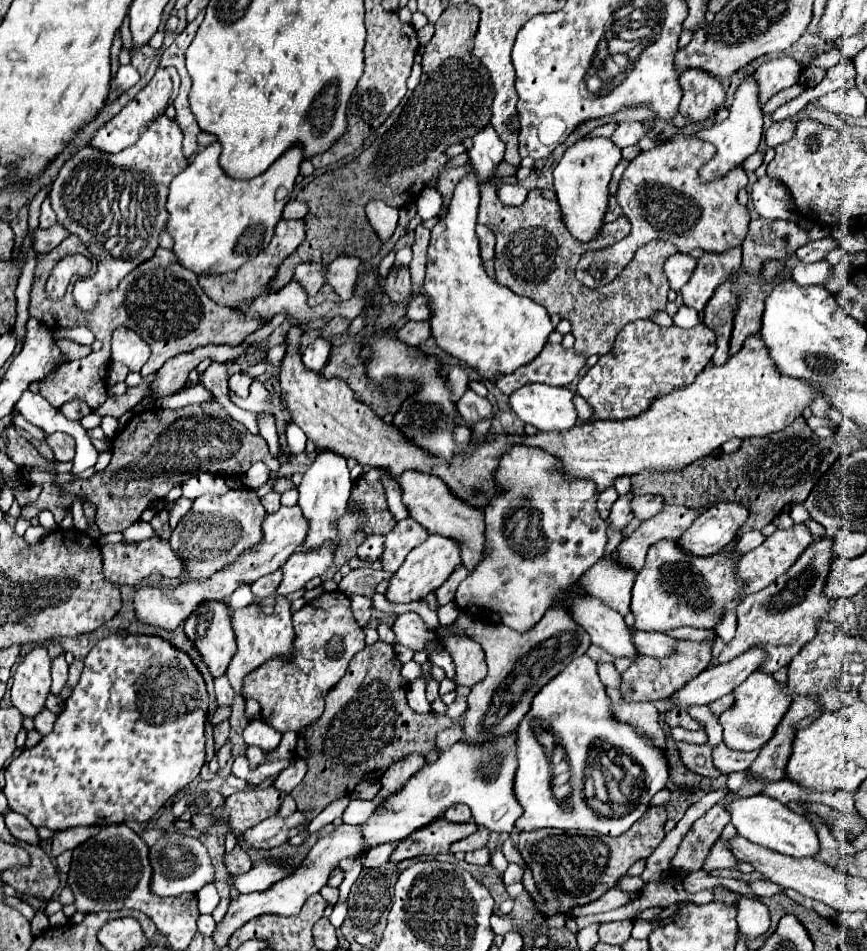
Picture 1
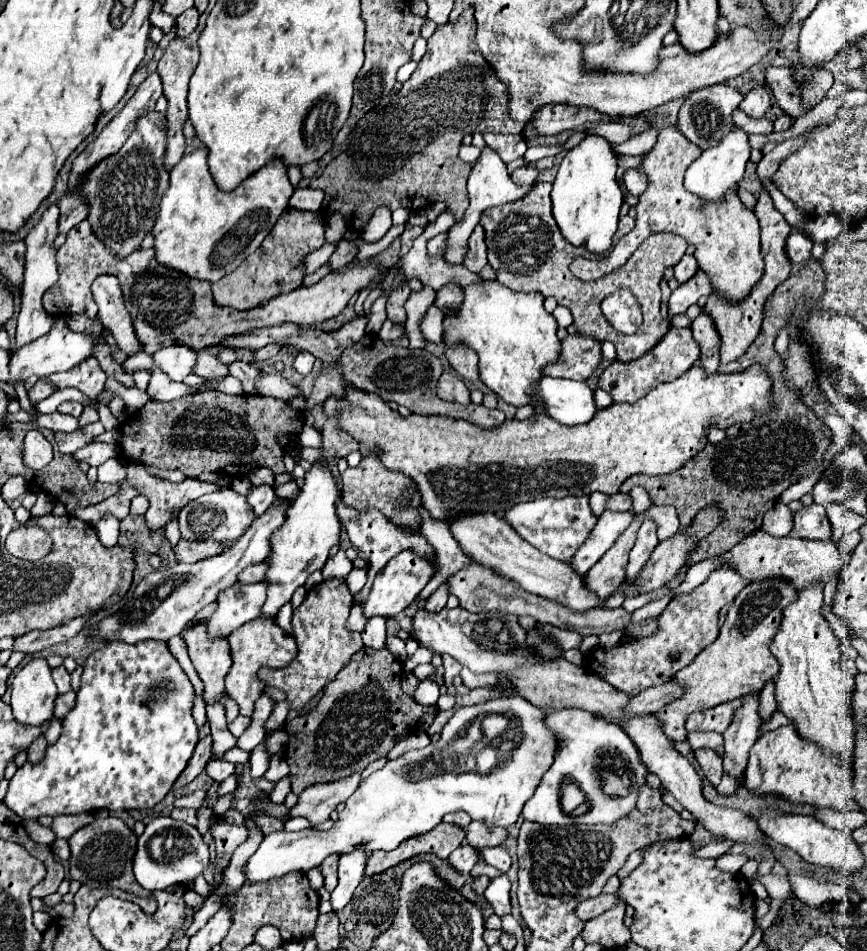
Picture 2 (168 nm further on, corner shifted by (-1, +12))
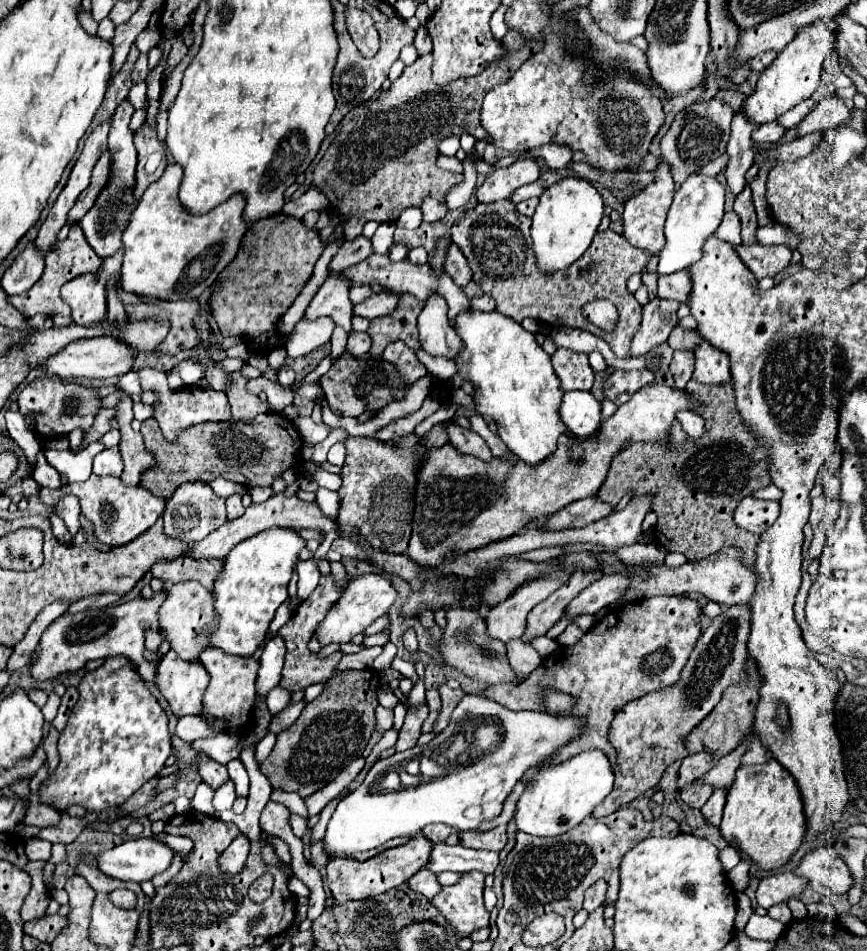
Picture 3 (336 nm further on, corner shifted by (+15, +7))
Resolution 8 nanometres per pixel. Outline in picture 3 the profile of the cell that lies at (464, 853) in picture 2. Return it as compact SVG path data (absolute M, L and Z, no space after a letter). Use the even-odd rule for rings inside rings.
M420 869L410 881L408 881L408 885L416 891L416 893L420 893L420 895L424 895L424 897L428 897L428 899L432 899L436 893L440 893L440 889L442 889L442 885L440 885L440 881L438 881L438 875L436 873L432 873L432 871L428 871L428 869Z

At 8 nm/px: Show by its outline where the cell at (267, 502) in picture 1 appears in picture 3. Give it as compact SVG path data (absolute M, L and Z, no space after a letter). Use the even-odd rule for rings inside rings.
M230 495L226 499L226 507L228 507L228 519L236 519L244 513L244 505L242 505L242 495Z

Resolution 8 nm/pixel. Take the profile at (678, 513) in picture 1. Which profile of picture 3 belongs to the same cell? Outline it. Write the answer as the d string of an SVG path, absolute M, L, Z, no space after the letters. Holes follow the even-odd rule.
M574 573L556 593L552 593L548 599L544 599L540 605L536 605L528 613L528 627L524 641L528 643L536 635L546 635L550 627L554 627L564 615L568 603L592 581L600 579L604 573Z

